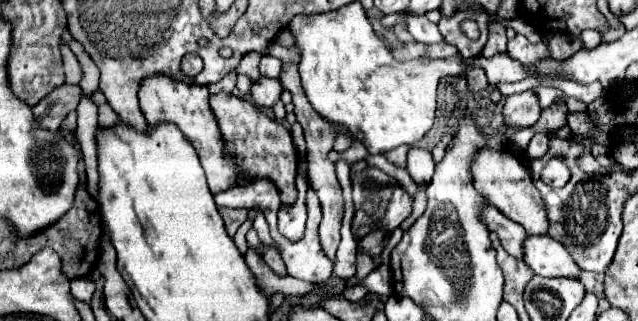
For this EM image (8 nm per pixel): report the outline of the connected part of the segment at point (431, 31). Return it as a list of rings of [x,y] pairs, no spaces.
[[[407,18],[407,26],[417,42],[423,42],[423,44],[443,42],[443,34],[439,32],[437,24],[431,24],[427,18]]]

